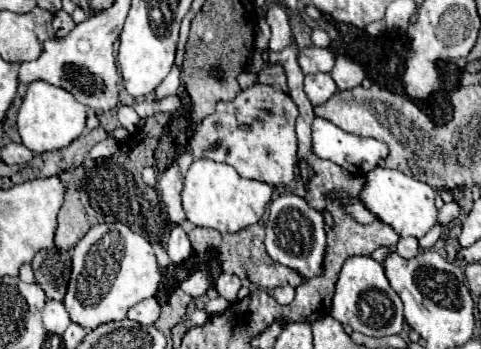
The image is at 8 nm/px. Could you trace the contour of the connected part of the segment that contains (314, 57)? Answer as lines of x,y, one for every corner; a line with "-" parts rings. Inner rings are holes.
306,46
306,48
298,50
298,64
304,74
330,72
330,68
334,66
334,54
328,48

